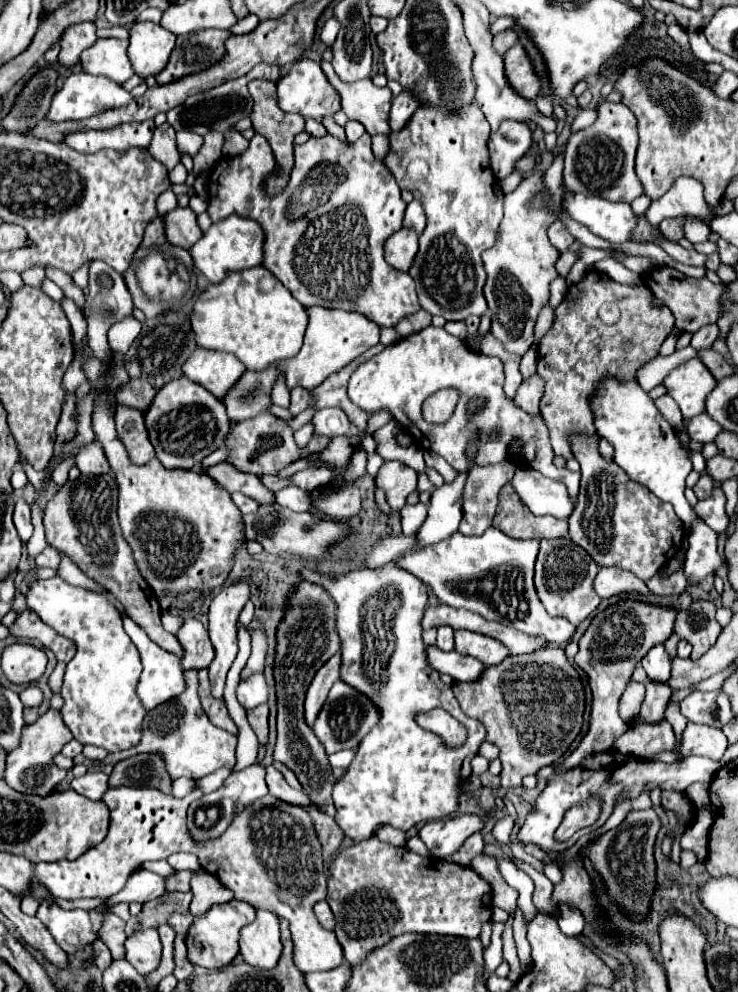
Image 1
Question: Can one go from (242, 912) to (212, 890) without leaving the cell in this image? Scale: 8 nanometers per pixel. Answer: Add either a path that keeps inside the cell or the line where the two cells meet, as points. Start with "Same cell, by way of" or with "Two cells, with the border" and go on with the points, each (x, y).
Two cells, with the border (194, 917), (200, 916), (200, 913), (207, 912), (207, 910), (211, 908), (211, 906), (214, 906), (215, 904), (230, 902), (232, 899), (234, 899)

